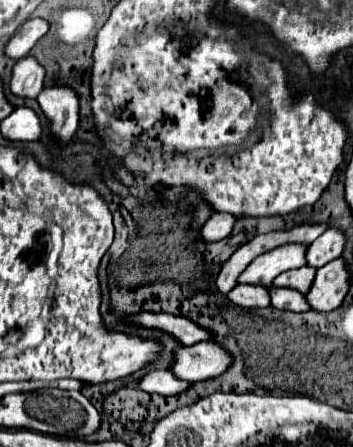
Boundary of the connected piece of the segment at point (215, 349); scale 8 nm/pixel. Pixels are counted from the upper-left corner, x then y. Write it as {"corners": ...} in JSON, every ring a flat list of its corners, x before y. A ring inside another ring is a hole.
{"corners":[[205,340,193,346,179,346,173,352,169,372,185,382,199,382,223,374,231,366,231,360,233,358,219,344]]}

